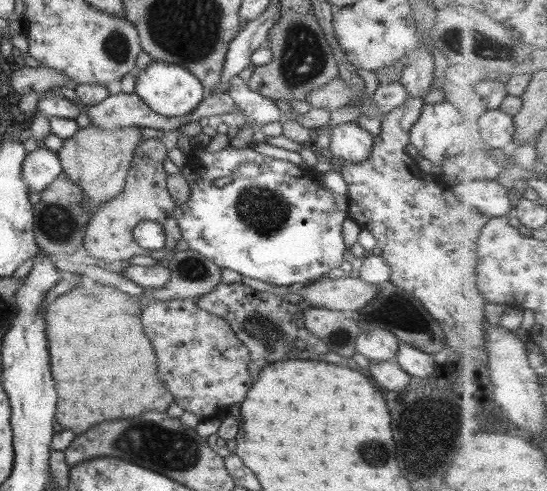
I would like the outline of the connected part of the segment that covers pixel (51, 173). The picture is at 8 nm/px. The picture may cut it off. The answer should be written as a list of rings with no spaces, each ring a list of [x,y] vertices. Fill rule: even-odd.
[[[37,147],[33,152],[25,153],[21,178],[27,193],[45,190],[60,173],[62,171],[56,152]]]

